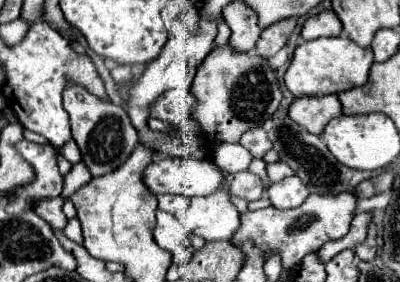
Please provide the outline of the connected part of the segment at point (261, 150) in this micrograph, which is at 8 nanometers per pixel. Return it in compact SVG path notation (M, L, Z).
M254 127L252 131L246 131L246 135L242 135L240 139L240 145L246 147L252 153L252 157L258 159L262 159L272 149L272 143L268 141L266 131L262 127Z

